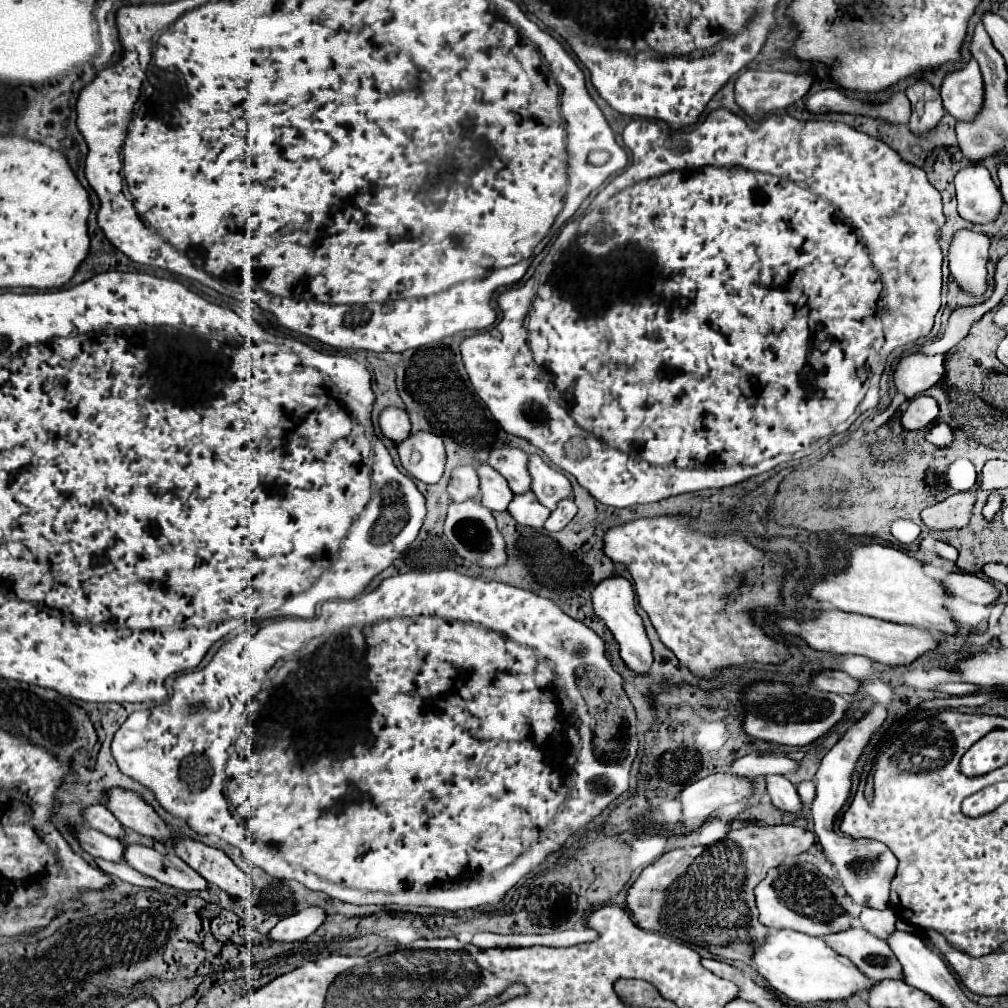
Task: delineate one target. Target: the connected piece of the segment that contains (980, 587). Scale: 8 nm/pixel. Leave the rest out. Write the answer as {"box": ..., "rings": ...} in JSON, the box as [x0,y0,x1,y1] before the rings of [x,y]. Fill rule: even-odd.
{"box":[942,572,998,604],"rings":[[[954,572],[942,578],[942,584],[946,590],[954,596],[960,596],[968,602],[974,604],[994,604],[998,600],[998,590],[994,588],[994,582],[984,580],[976,574],[966,574],[966,572]]]}

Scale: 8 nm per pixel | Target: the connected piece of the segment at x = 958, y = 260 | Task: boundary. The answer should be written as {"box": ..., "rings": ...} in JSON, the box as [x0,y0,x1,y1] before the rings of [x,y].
{"box":[950,230,990,296],"rings":[[[972,230],[956,232],[950,244],[950,276],[970,296],[982,296],[988,288],[988,246],[990,238]]]}

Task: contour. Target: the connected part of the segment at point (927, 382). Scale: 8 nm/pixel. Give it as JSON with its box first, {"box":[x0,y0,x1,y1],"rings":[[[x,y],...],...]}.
{"box":[894,352,944,398],"rings":[[[922,352],[910,354],[900,360],[894,384],[898,392],[906,394],[906,398],[914,398],[934,386],[944,374],[944,354],[926,356]]]}

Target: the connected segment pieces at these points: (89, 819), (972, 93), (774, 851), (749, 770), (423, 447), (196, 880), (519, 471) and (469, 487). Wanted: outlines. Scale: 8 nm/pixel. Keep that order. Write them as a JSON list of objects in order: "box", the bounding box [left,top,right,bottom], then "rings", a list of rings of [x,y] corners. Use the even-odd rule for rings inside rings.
[{"box":[84,804,126,840],"rings":[[[96,804],[96,806],[90,806],[86,812],[84,812],[84,820],[88,826],[92,826],[94,830],[110,836],[110,838],[116,838],[116,840],[122,840],[126,836],[126,830],[124,826],[114,818],[114,814],[102,806],[102,804]]]},{"box":[942,60,984,122],"rings":[[[970,60],[964,68],[950,72],[942,82],[942,102],[948,114],[956,120],[970,122],[984,104],[984,80],[976,60]]]},{"box":[628,824,816,964],"rings":[[[748,824],[740,830],[732,830],[724,840],[712,846],[694,846],[694,848],[678,848],[666,852],[654,864],[646,866],[638,880],[628,890],[628,910],[634,922],[652,932],[662,932],[670,938],[680,938],[692,946],[706,948],[708,952],[722,956],[726,960],[740,960],[750,964],[758,944],[766,940],[768,928],[758,920],[758,910],[754,904],[754,888],[760,880],[764,880],[770,868],[776,868],[784,862],[786,856],[798,856],[806,852],[816,842],[814,832],[804,826],[756,826]]]},{"box":[730,754,798,778],"rings":[[[748,754],[740,760],[736,760],[730,766],[730,774],[736,776],[748,776],[748,778],[758,778],[758,776],[768,776],[768,774],[788,774],[798,768],[798,762],[788,758],[786,754]]]},{"box":[398,432,446,484],"rings":[[[432,432],[410,434],[402,444],[398,444],[398,454],[402,468],[416,480],[422,480],[424,484],[440,482],[446,462],[440,436]]]},{"box":[124,844,210,892],"rings":[[[130,844],[124,852],[124,858],[134,870],[146,876],[152,876],[158,882],[174,886],[178,890],[196,892],[196,890],[210,888],[210,884],[196,870],[192,870],[186,862],[182,862],[180,856],[176,856],[174,852],[160,854],[152,848]]]},{"box":[488,448,530,494],"rings":[[[500,448],[490,452],[488,464],[498,470],[514,494],[530,492],[530,474],[528,474],[528,454],[518,448]]]},{"box":[448,466,480,502],"rings":[[[460,466],[452,472],[452,480],[448,484],[448,492],[454,498],[454,502],[470,500],[480,496],[480,480],[472,466]]]}]

